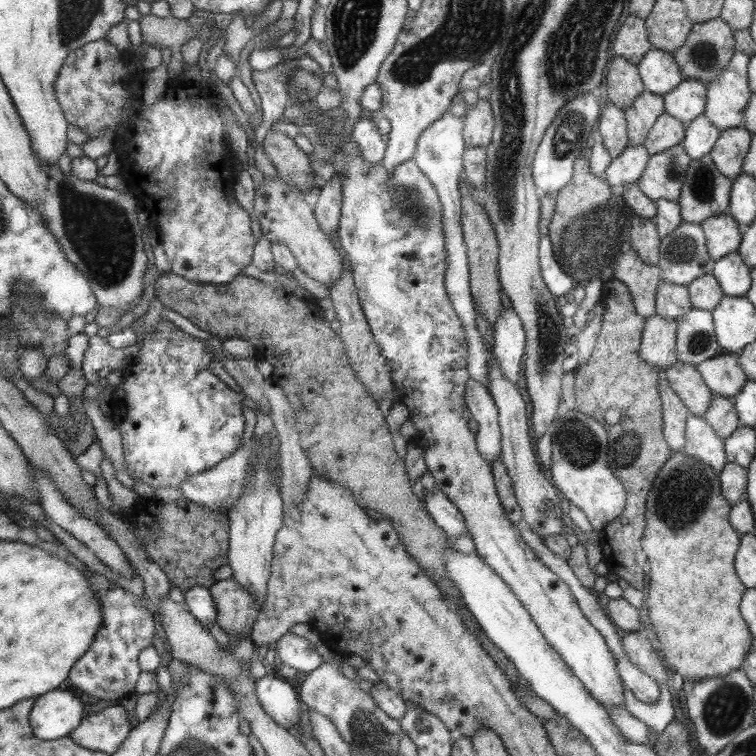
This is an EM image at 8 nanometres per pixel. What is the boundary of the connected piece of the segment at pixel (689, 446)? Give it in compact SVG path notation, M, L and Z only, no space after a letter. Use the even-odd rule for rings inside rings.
M688 416L686 444L682 451L710 465L718 475L724 470L727 459L724 443L725 440L706 424L704 416Z

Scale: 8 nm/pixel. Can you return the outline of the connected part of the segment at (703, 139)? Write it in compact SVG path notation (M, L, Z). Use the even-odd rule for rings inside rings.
M704 114L687 126L685 143L681 145L693 160L698 160L713 150L720 136L721 130Z

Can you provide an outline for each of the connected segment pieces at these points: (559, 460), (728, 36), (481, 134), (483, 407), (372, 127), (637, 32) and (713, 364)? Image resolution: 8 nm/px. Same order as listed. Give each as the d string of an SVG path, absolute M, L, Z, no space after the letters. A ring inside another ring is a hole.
M566 410L550 428L552 432L551 479L569 502L580 508L593 530L602 532L620 516L627 503L627 492L609 464L608 434L600 422L578 410Z
M718 17L708 22L695 23L686 43L680 50L674 51L673 56L681 67L684 79L700 80L702 84L708 86L710 82L718 79L722 71L729 66L734 53L732 27L728 21Z
M478 97L478 103L472 109L467 109L463 118L465 145L470 148L487 147L493 140L493 130L496 127L496 117L489 101Z
M471 379L466 384L465 403L479 424L477 445L481 455L490 464L501 456L501 428L497 403L487 388Z
M358 119L351 134L361 145L361 153L369 165L378 164L383 160L387 143L382 139L382 134L372 119Z
M630 15L616 34L613 44L614 54L625 57L637 65L645 58L645 54L653 49L645 21L641 17Z
M738 353L716 354L695 367L700 370L701 376L714 395L730 399L742 390L748 380Z

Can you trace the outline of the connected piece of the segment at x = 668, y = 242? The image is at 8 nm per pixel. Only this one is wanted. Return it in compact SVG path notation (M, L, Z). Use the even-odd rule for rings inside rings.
M683 222L677 231L661 240L660 250L661 261L657 266L661 270L662 279L666 282L687 287L693 280L701 279L705 275L712 275L716 267L713 257L709 254L708 242L700 224Z

